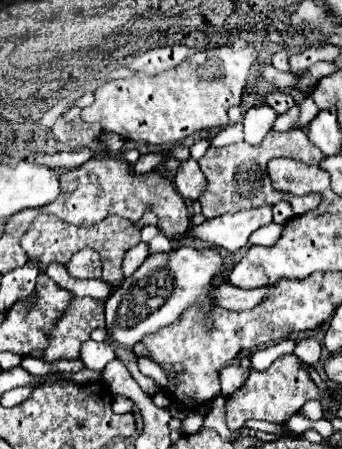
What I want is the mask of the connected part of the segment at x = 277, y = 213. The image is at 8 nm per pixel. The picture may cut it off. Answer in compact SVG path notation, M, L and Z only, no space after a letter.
M278 201L278 203L274 205L274 223L284 225L284 223L288 223L292 217L294 217L294 211L292 211L292 207L290 207L288 201Z

